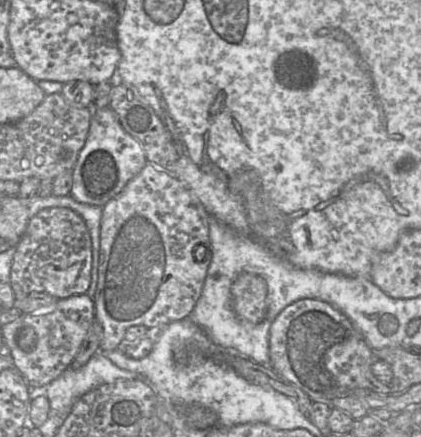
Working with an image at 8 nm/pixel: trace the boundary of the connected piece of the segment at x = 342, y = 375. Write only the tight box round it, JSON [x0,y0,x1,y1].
[269,298,392,404]

